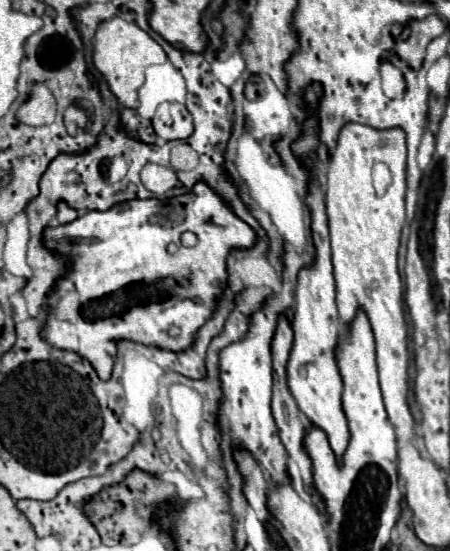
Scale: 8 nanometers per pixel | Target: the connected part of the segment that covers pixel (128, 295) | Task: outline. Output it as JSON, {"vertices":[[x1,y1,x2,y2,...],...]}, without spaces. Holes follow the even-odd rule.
{"vertices":[[198,182,192,192,184,196,170,198,166,202,158,202,158,198,148,200,128,200,120,202,114,208,106,212,88,212,80,216,78,220,58,226,58,228,46,228,44,230,44,244,50,250,62,248,72,262,64,278,56,282,56,288,50,296,50,304,56,304,60,296,64,296,68,290,78,290,80,302,82,302,82,314,76,322,64,322,56,316,48,316,44,326,44,338,64,350,72,350,84,358,88,358,98,372,102,380,108,380,112,376,114,358,118,352,120,340,132,340,144,346,154,346,168,352,184,352,192,348,192,338,196,338,196,330,204,326,208,318,216,312,218,300,222,298,224,288,228,286,228,270,226,260,232,250,248,250,256,244,256,232,252,226,248,226,242,218,234,214,234,210,228,206,228,202,222,200,222,196,212,190,206,182],[158,206,184,206,184,220,172,228,164,228,154,222],[182,232,194,232,198,236,198,244,194,248,184,248,180,244],[176,244,178,252,168,254,166,246]]}

